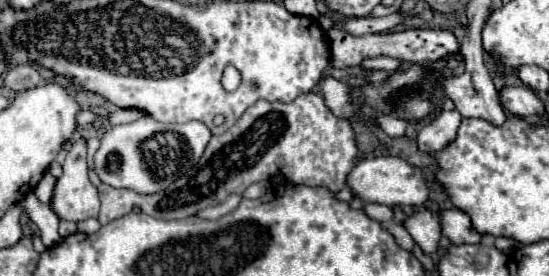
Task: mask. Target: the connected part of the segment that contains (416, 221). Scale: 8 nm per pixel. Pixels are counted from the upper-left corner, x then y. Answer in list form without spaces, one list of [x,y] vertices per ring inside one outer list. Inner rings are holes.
[[[416,210],[412,216],[408,216],[404,220],[404,228],[410,232],[410,236],[414,238],[414,242],[426,252],[426,254],[434,254],[438,240],[442,238],[440,232],[440,222],[438,222],[438,214],[432,210]]]

